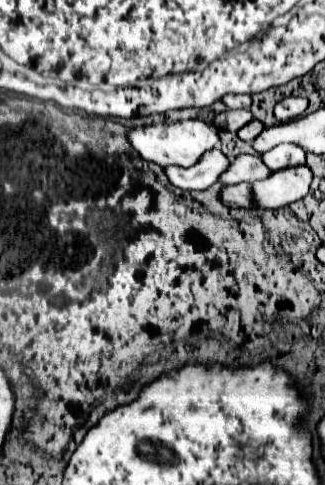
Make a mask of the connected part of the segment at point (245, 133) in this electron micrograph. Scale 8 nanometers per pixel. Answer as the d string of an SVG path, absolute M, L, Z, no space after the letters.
M252 119L250 125L246 125L246 127L242 127L242 129L238 131L238 137L244 139L244 141L252 141L262 129L264 129L264 125L262 125L258 119Z

